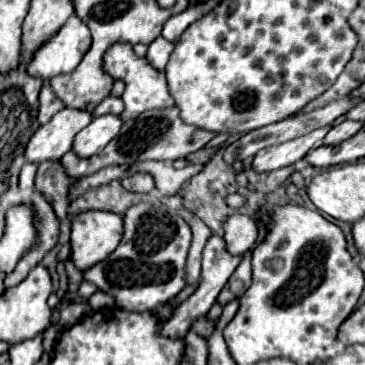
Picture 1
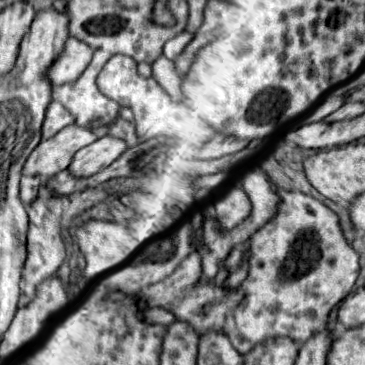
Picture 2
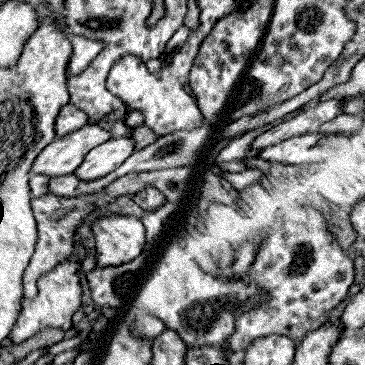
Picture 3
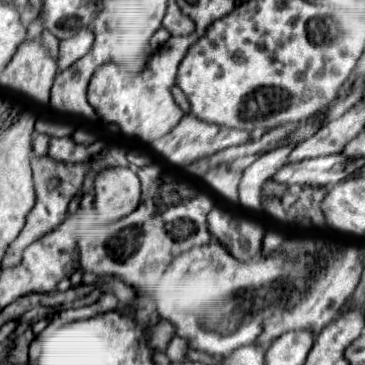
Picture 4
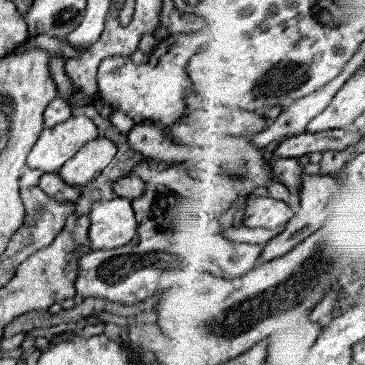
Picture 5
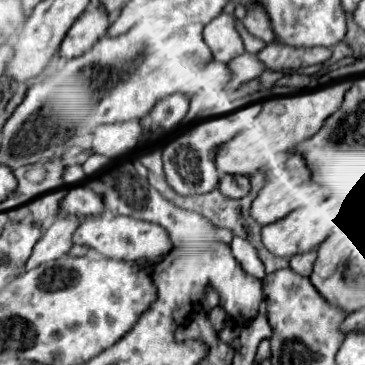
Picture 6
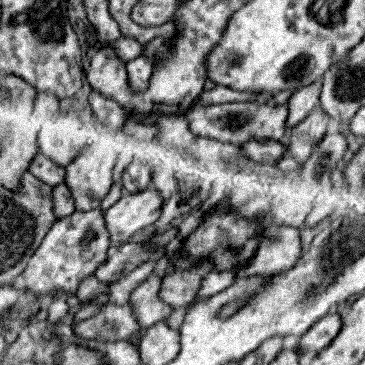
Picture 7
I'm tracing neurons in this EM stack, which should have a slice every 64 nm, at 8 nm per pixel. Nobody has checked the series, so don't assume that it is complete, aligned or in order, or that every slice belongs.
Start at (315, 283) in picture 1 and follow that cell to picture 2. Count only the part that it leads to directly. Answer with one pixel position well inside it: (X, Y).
(302, 266)

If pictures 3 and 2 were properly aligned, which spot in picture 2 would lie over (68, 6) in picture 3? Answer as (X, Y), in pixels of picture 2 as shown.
(62, 8)

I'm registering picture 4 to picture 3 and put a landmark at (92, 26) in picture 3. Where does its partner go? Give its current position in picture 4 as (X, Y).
(75, 26)

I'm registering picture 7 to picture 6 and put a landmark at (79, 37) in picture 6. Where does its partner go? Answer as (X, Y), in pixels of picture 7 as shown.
(315, 338)

